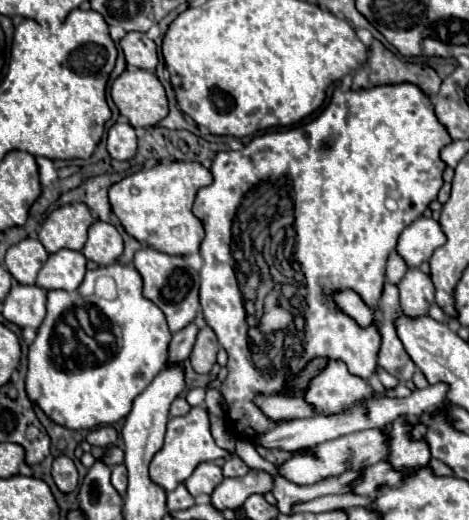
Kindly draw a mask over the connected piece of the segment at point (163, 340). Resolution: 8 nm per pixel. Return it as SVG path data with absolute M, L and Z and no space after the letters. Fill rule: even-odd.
M111 264L89 270L85 280L75 292L49 290L47 292L47 316L37 328L37 338L29 346L29 370L25 378L25 390L33 404L37 404L47 418L69 430L93 430L101 424L115 424L131 410L133 398L141 394L147 384L167 366L171 332L165 316L157 304L143 296L143 278L133 266ZM99 276L111 276L117 282L119 296L105 300L95 294L95 280Z

